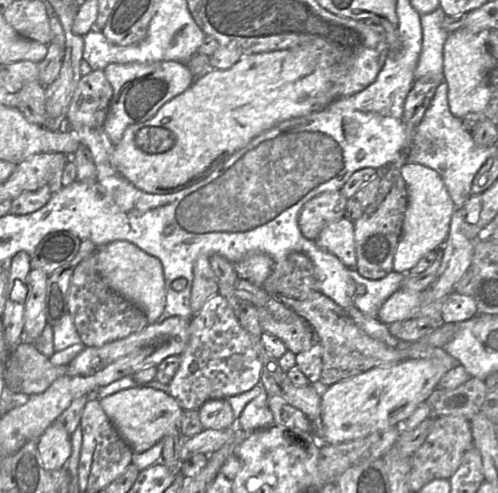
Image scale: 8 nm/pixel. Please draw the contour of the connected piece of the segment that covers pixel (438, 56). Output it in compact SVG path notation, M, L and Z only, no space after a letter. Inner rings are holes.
M439 6L431 13L420 15L423 42L420 58L414 72L415 81L423 76L431 76L434 81L444 78L444 44L449 33L443 27L446 17Z

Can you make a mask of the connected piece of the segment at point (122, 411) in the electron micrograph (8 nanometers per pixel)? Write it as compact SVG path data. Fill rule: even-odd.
M146 387L120 391L101 399L100 405L134 453L145 452L161 442L165 436L177 434L184 413L178 402L168 393Z

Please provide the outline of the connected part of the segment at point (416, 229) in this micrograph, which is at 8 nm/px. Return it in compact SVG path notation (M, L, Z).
M407 162L401 165L400 174L407 188L407 207L394 255L393 271L407 274L428 251L441 247L448 235L455 205L435 170L419 163Z

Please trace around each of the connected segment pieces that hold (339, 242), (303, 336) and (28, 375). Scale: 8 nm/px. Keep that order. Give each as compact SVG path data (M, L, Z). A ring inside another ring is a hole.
M345 216L327 224L315 240L316 244L334 254L348 268L356 269L354 222Z
M258 308L260 326L280 338L294 354L309 350L316 341L315 333L305 319L277 320L265 308Z
M21 341L10 350L21 369L20 393L32 396L43 393L58 378L62 377L68 365L53 366L48 357L40 353L34 343Z

